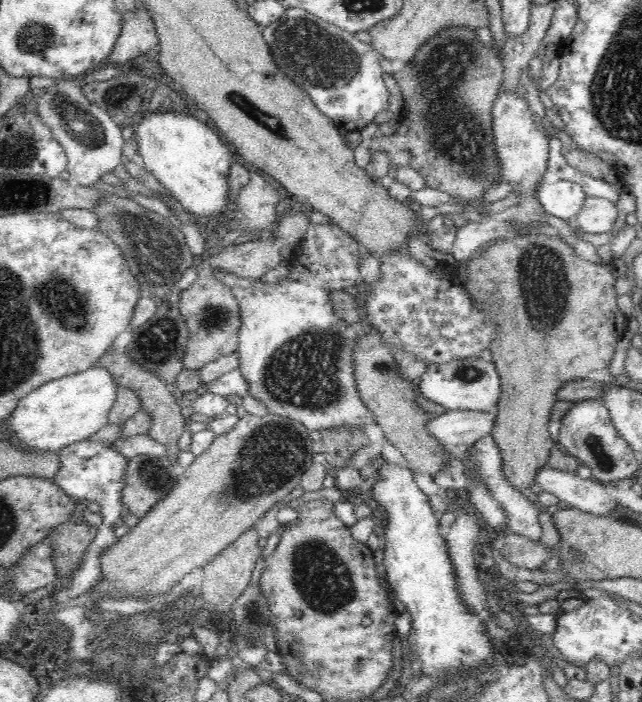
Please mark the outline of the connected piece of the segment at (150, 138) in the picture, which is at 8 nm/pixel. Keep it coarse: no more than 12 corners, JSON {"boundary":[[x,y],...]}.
{"boundary":[[146,111],[145,167],[199,221],[230,209],[235,160],[190,114]]}

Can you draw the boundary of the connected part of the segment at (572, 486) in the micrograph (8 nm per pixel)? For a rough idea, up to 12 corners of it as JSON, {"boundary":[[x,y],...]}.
{"boundary":[[546,465],[535,482],[570,507],[609,515],[606,484]]}

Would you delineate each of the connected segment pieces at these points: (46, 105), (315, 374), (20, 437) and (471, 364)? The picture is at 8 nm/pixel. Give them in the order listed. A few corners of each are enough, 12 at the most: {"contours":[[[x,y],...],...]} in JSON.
{"contours":[[[64,78],[34,104],[82,186],[125,162],[121,126]],[[310,223],[286,279],[225,273],[238,370],[310,431],[376,425],[354,379],[364,332],[330,291],[359,242]],[[108,369],[40,386],[8,418],[15,439],[60,450],[108,424]],[[490,356],[431,365],[420,395],[448,411],[495,411]]]}

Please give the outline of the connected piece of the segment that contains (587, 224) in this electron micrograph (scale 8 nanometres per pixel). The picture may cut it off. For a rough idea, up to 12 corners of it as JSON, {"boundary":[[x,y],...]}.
{"boundary":[[587,196],[576,217],[582,233],[614,228],[618,211],[610,200]]}

